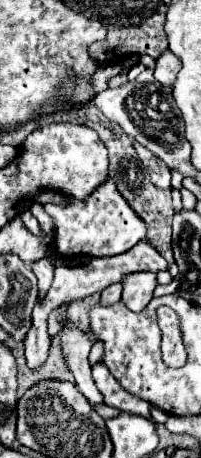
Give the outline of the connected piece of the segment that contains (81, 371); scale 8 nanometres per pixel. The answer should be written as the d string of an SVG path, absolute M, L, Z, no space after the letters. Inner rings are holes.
M68 305L58 307L58 317L60 317L60 343L62 343L62 355L66 359L66 365L70 369L70 373L74 375L74 383L80 389L80 393L92 403L92 405L100 405L102 397L100 391L90 375L90 365L88 365L88 353L90 347L94 343L92 335L88 335L86 331L78 329L78 327L70 327L70 317L66 315Z

